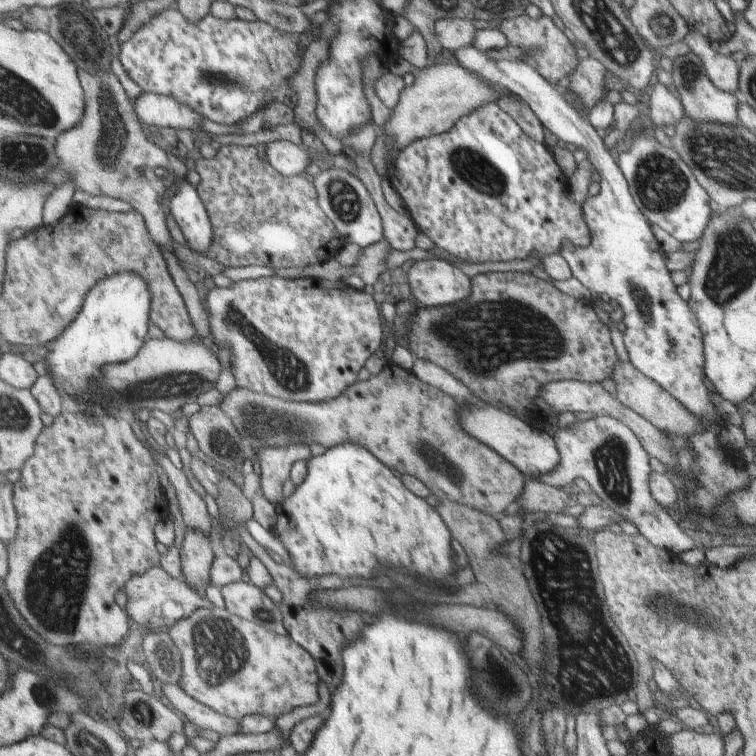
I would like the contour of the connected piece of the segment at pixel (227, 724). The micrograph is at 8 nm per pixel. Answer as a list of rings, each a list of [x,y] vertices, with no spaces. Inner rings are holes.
[[[164,683],[162,692],[170,701],[169,704],[179,710],[189,722],[205,730],[214,730],[220,736],[237,734],[238,720],[220,715],[210,706],[199,702],[187,694],[179,683]]]

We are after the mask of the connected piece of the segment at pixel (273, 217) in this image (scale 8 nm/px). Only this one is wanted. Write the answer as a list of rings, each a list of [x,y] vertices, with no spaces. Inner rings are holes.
[[[225,144],[221,145],[216,151],[214,157],[210,159],[198,159],[195,162],[195,170],[200,176],[200,182],[197,184],[197,188],[200,197],[203,199],[208,213],[210,214],[210,221],[214,226],[214,242],[215,244],[210,246],[210,249],[206,252],[205,256],[209,256],[213,260],[216,260],[219,264],[226,267],[244,267],[247,265],[257,265],[260,267],[267,267],[269,270],[287,268],[287,267],[300,267],[308,264],[319,262],[319,260],[325,260],[329,256],[335,254],[335,250],[339,248],[339,238],[337,238],[337,228],[331,219],[327,218],[327,215],[323,212],[322,207],[318,205],[318,193],[314,189],[314,183],[312,178],[306,178],[305,174],[293,175],[292,177],[286,177],[279,174],[264,157],[263,159],[257,156],[257,151],[254,145],[241,146],[239,144]]]

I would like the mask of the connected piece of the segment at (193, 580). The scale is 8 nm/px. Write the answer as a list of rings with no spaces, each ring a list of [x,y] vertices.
[[[187,528],[181,546],[183,576],[199,592],[213,584],[213,546],[202,532]]]

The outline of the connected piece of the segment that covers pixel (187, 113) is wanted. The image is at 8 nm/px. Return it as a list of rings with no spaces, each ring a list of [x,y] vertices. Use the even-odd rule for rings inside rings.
[[[144,92],[144,94],[134,102],[134,111],[148,129],[154,130],[160,127],[165,128],[166,126],[173,129],[200,128],[199,124],[201,124],[201,120],[204,118],[198,111],[193,110],[193,107],[182,105],[174,98],[147,92]]]

